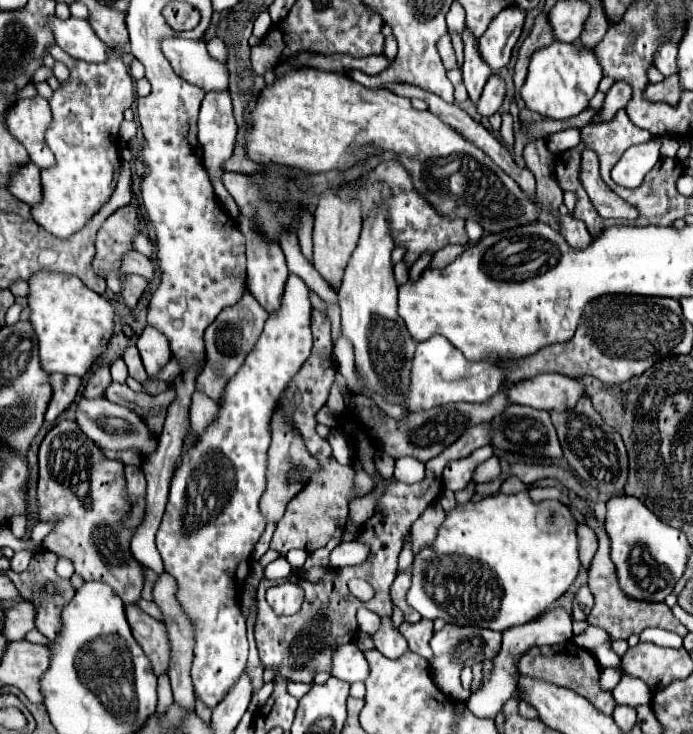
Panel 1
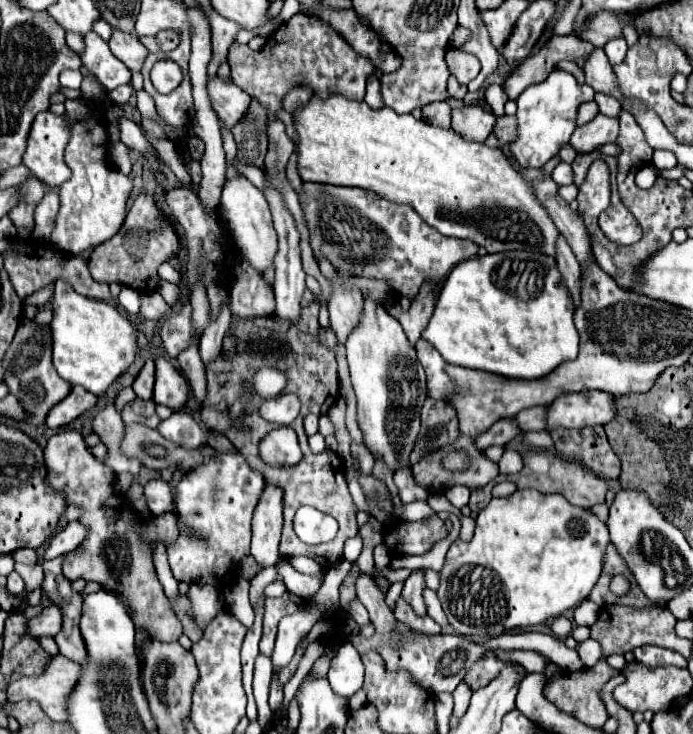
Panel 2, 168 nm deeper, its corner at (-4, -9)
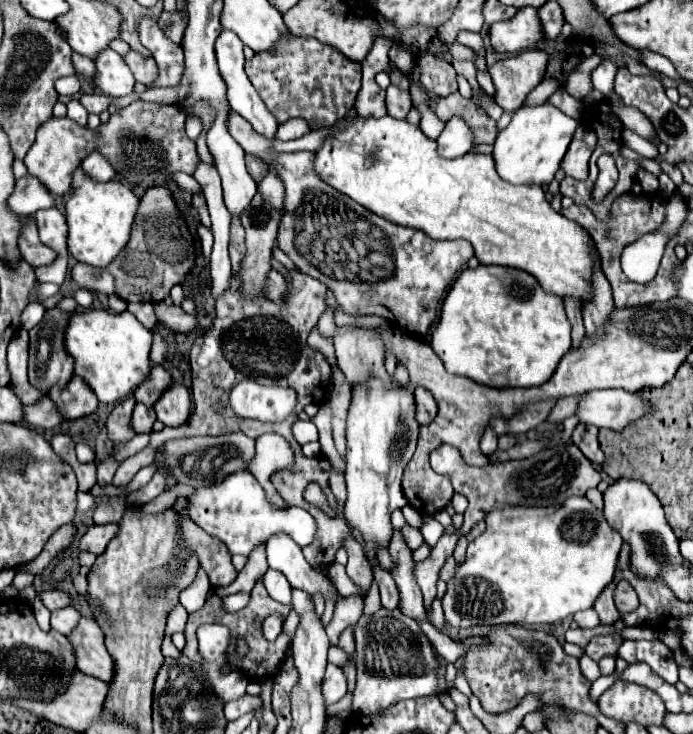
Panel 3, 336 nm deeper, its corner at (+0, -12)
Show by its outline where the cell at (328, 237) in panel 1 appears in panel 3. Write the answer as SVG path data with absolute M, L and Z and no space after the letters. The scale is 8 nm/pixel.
M357 328L353 332L337 330L335 354L337 364L351 386L363 384L371 376L385 382L389 380L383 366L383 344L379 336L365 328Z

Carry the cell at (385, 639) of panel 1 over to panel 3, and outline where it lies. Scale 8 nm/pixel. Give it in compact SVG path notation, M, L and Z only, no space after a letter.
M349 534L349 538L345 540L343 548L345 548L347 554L349 554L349 562L347 562L347 566L345 566L349 578L351 578L355 584L359 584L363 590L369 590L371 580L373 580L373 572L371 572L371 566L369 566L369 562L367 562L365 554L363 554L361 544L355 540L353 534Z

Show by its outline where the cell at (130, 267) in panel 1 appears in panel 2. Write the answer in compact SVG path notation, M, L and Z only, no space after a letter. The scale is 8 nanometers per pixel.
M159 279L157 291L159 291L159 295L161 295L169 305L175 305L175 303L177 303L177 297L179 297L179 287L177 287L177 285Z

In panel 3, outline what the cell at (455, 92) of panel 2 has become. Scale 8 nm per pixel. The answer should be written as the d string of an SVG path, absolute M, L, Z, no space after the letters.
M425 54L419 60L421 68L421 86L431 96L449 96L457 92L457 80L455 80L455 68L451 62L441 60L433 54Z

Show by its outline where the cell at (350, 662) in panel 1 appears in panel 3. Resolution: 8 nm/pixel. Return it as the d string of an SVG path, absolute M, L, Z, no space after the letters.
M327 664L327 670L325 670L323 682L321 682L321 690L323 690L325 704L335 704L345 696L347 680L345 680L345 674L339 666Z

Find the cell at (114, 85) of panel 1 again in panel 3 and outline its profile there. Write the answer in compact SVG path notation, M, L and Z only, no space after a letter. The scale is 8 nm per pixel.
M79 168L73 176L71 198L67 200L65 208L67 208L67 226L69 226L67 248L71 256L77 262L95 268L107 268L129 242L131 226L135 222L139 208L139 198L131 192L129 186L117 182L103 182L103 184L93 182Z

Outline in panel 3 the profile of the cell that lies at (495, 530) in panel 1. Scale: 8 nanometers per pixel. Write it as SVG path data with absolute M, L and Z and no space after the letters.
M569 498L567 504L551 506L551 508L511 508L511 506L495 508L487 516L485 532L469 544L465 564L461 564L457 574L447 582L447 592L443 596L443 610L445 610L447 624L453 628L469 628L469 626L477 626L477 624L487 624L487 626L495 626L495 624L553 624L553 622L559 622L567 616L573 616L579 610L587 610L595 604L599 594L613 580L621 544L623 544L621 534L609 526L603 512L597 510L587 498Z

